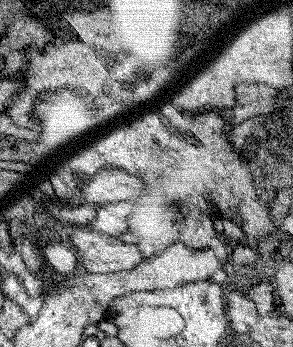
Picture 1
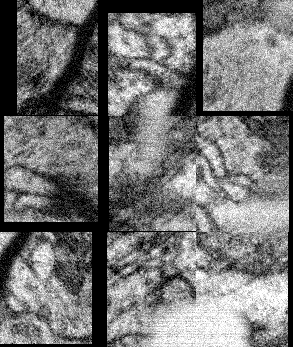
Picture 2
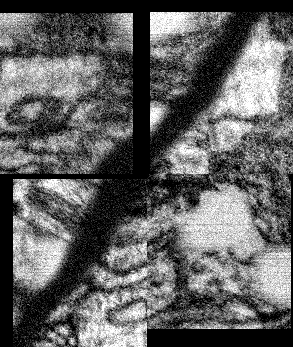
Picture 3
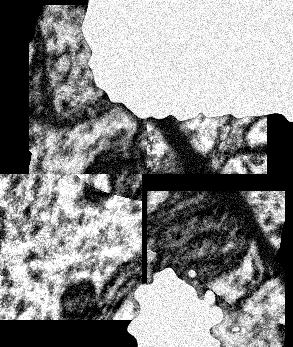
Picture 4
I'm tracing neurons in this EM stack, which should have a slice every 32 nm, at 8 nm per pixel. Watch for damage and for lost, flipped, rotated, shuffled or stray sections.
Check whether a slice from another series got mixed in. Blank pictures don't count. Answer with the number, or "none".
4

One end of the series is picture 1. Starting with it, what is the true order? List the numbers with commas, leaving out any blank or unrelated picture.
1, 2, 3

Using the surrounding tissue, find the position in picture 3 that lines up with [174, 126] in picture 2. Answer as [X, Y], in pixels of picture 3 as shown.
[194, 45]

